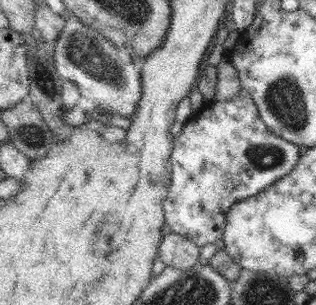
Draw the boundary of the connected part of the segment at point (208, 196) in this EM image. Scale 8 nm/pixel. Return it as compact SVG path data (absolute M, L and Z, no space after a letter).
M242 87L240 94L232 99L207 102L206 108L194 114L184 125L183 132L174 142L172 185L165 202L170 229L201 246L225 239L231 209L244 199L262 194L280 178L290 174L298 165L300 157L299 145L276 135L268 124L264 123L259 106L248 89Z

